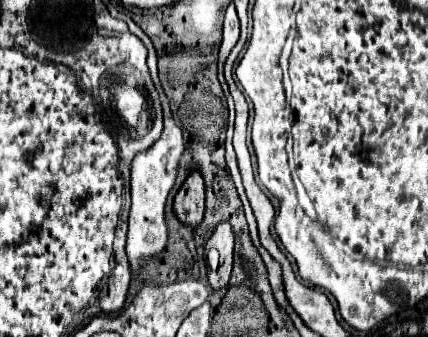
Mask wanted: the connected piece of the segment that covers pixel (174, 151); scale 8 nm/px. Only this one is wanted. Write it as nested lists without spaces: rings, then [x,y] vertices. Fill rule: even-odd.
[[[127,20],[129,30],[139,36],[143,40],[143,44],[149,50],[147,56],[147,66],[149,66],[149,74],[161,94],[161,104],[163,104],[163,120],[165,120],[165,128],[163,134],[159,136],[159,140],[145,152],[139,152],[133,162],[131,162],[131,212],[129,212],[129,234],[127,234],[127,256],[129,256],[129,264],[131,264],[131,272],[137,272],[145,260],[153,260],[167,242],[167,226],[165,226],[165,218],[163,218],[163,208],[165,208],[165,200],[175,184],[175,176],[177,176],[177,166],[179,166],[179,158],[185,150],[183,146],[183,132],[181,128],[175,124],[171,110],[169,110],[169,102],[159,86],[159,78],[157,78],[157,56],[155,56],[155,48],[151,44],[151,40],[145,36],[145,32],[133,22]]]

